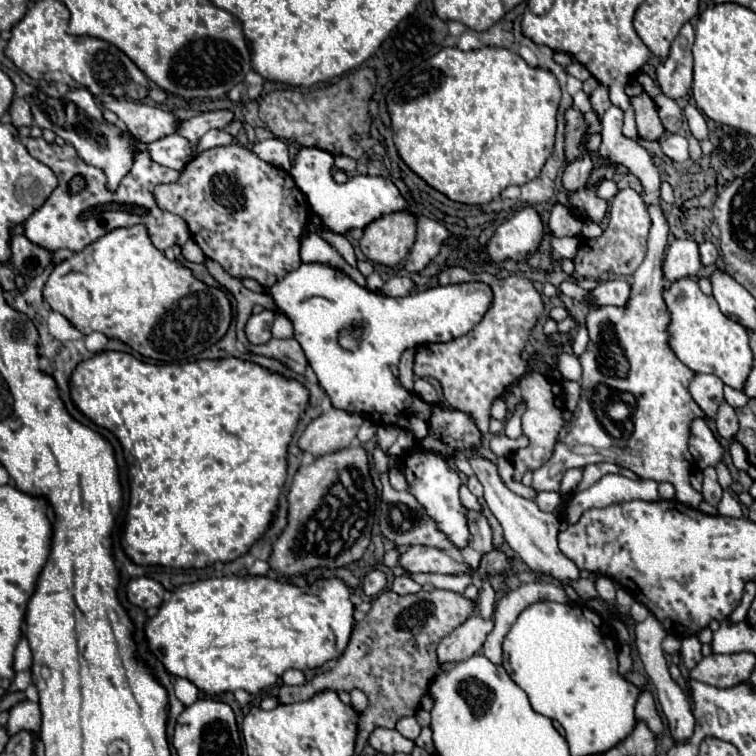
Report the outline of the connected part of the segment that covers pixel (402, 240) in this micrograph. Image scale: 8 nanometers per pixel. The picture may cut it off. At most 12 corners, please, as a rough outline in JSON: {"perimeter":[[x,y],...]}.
{"perimeter":[[410,210],[370,222],[360,250],[372,262],[396,266],[416,240]]}

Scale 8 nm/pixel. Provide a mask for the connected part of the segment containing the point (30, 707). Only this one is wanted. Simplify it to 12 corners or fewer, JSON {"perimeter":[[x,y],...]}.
{"perimeter":[[20,702],[10,710],[10,730],[40,730],[40,708]]}

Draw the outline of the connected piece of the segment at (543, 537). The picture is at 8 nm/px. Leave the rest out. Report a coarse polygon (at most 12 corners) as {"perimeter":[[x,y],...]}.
{"perimeter":[[470,454],[504,540],[530,570],[580,578],[560,552],[560,520],[508,490],[498,466]]}

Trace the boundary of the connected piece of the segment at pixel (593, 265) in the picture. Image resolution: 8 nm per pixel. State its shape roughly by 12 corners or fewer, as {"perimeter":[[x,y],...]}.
{"perimeter":[[632,188],[608,208],[608,226],[580,242],[574,272],[630,276],[652,222]]}

